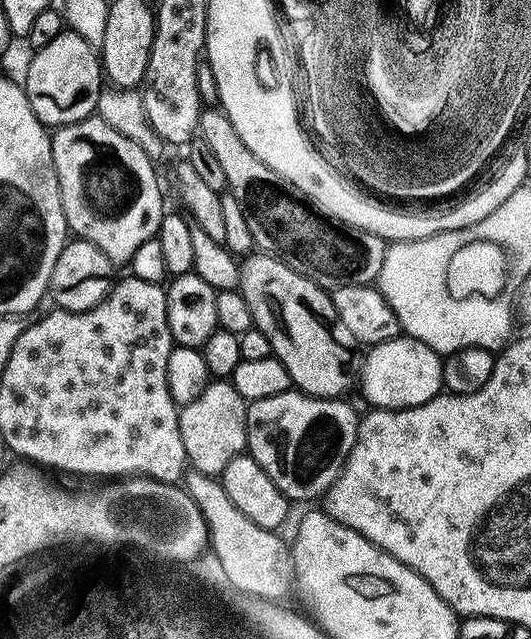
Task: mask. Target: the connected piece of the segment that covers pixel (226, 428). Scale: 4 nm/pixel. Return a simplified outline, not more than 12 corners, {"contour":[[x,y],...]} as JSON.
{"contour":[[212,381],[180,412],[186,459],[223,476],[248,451],[247,399]]}

